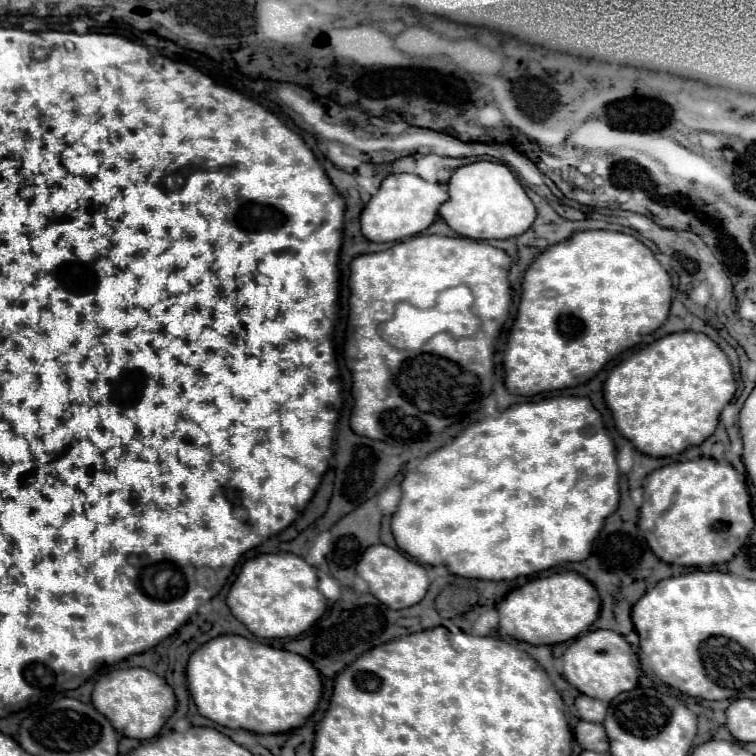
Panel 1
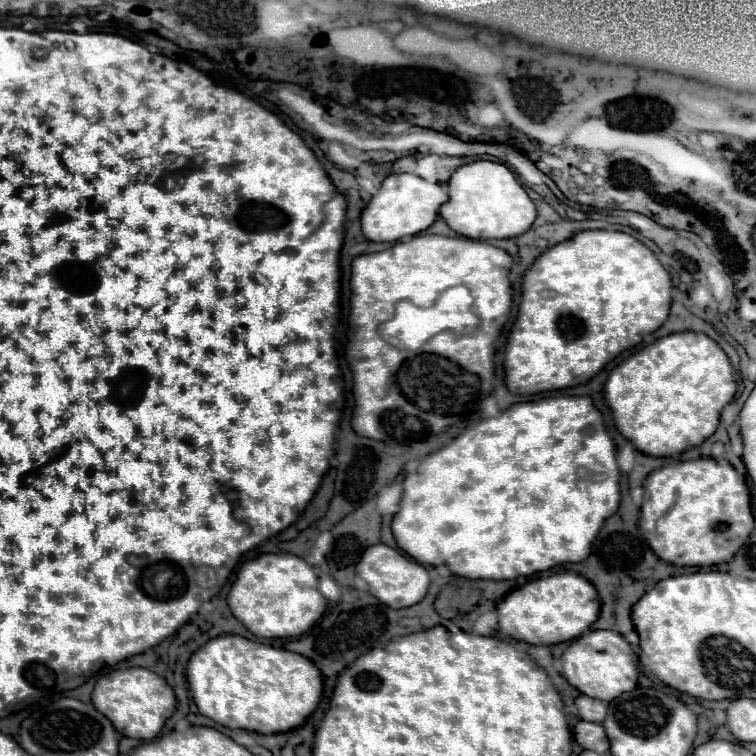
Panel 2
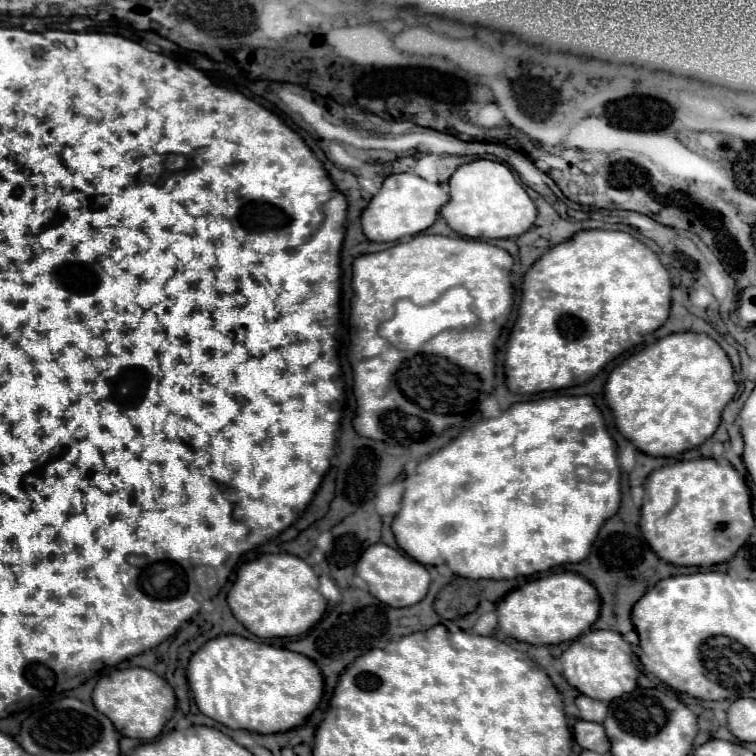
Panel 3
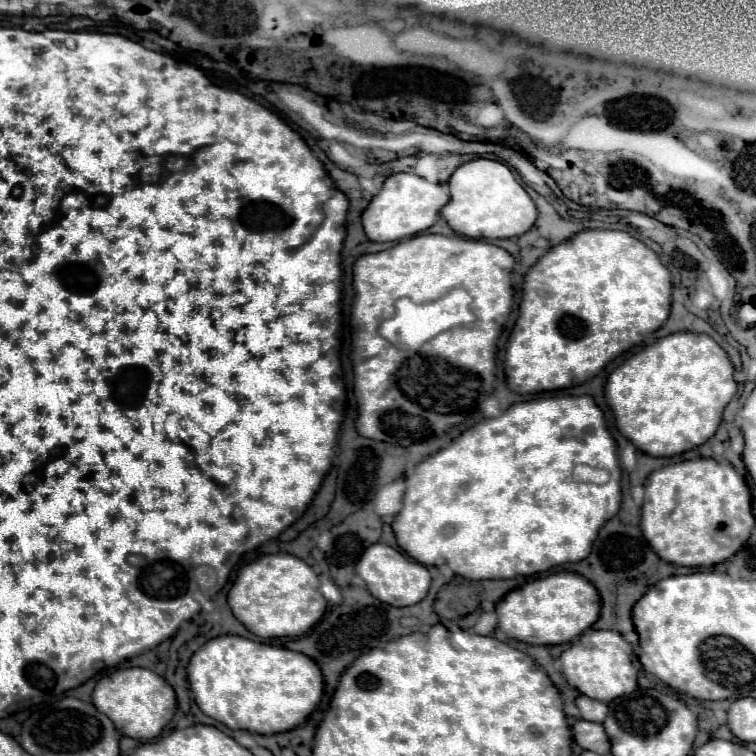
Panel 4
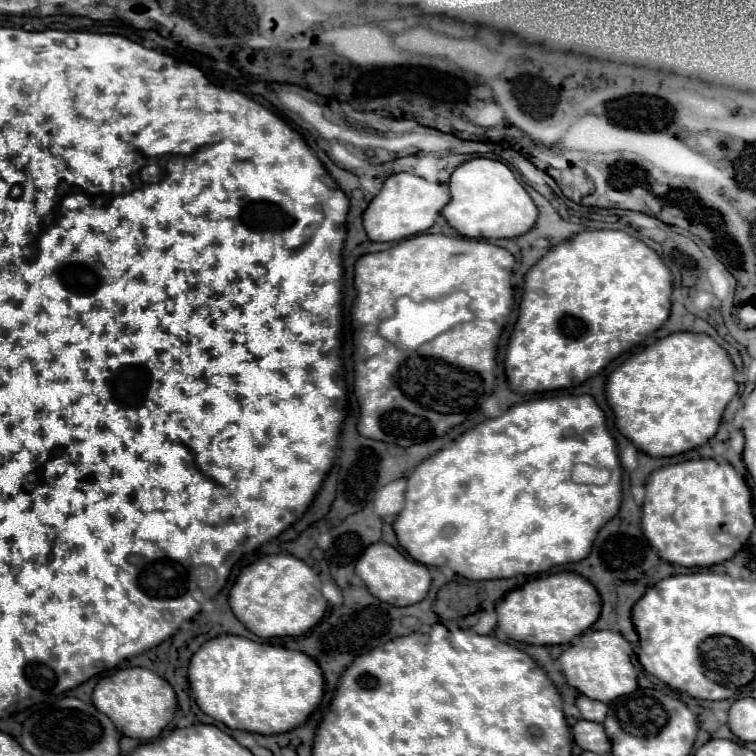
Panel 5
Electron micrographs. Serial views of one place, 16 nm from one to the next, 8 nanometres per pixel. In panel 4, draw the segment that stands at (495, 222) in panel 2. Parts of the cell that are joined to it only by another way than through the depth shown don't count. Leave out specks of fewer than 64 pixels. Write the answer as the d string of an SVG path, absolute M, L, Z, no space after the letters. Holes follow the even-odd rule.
M474 158L456 168L450 176L450 202L442 208L442 216L460 236L466 238L516 238L532 228L536 222L536 204L516 180L514 172L488 158Z

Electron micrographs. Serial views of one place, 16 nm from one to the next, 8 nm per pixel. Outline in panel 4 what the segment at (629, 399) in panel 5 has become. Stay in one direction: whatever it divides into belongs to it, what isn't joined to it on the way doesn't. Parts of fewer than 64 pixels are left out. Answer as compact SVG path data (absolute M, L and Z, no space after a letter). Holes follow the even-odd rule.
M676 332L658 344L630 356L618 366L606 382L606 400L616 416L616 428L638 450L650 456L676 456L702 446L710 440L722 420L726 404L734 398L738 384L734 382L734 366L728 354L708 336L694 332Z

